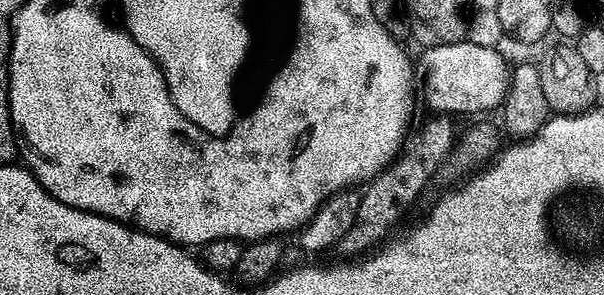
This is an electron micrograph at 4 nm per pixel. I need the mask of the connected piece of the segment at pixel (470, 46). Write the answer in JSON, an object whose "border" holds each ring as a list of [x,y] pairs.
{"border":[[[471,41],[428,46],[422,51],[423,98],[436,115],[475,114],[478,110],[502,107],[511,83],[511,70],[496,47],[482,47]]]}

